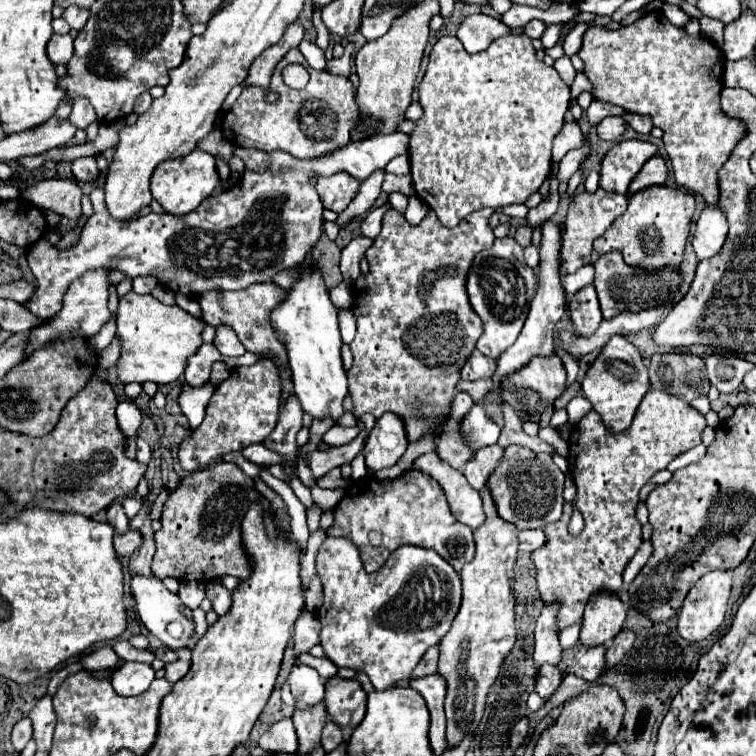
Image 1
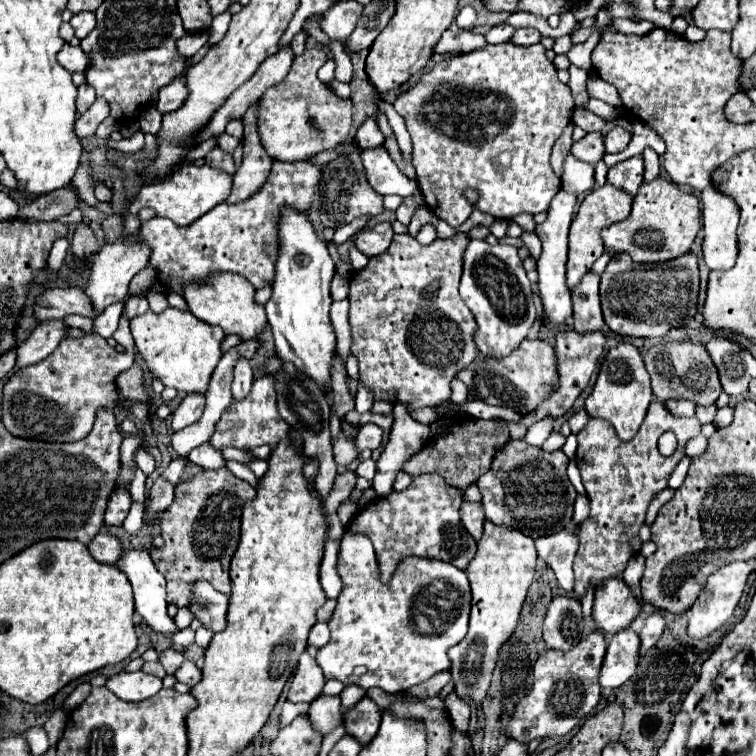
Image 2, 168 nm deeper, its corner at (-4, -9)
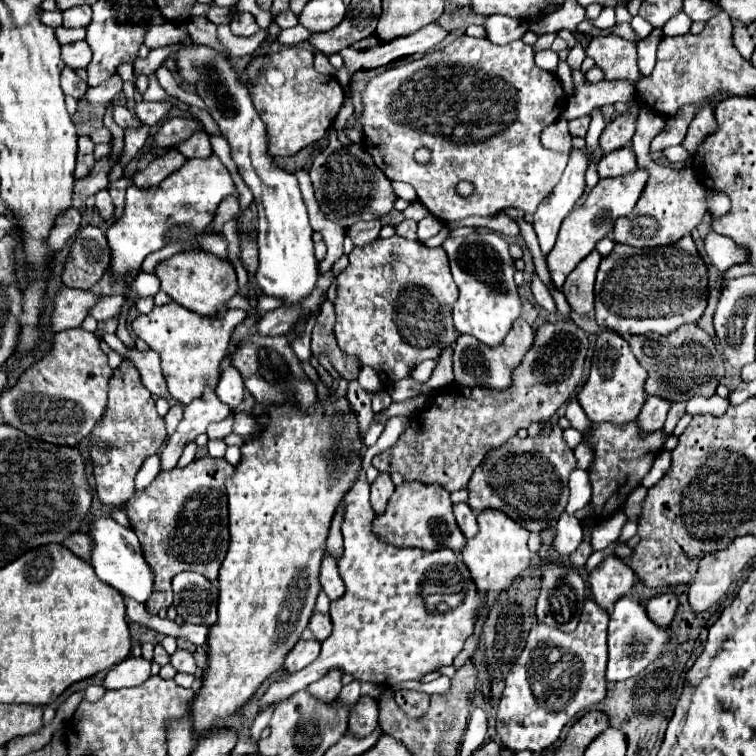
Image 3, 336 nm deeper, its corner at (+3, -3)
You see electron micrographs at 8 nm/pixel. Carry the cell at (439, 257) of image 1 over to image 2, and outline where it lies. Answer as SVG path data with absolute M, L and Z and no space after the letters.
M458 232L452 238L434 240L430 246L420 246L418 240L412 238L410 234L396 234L390 248L384 254L370 258L368 266L364 270L356 272L354 278L350 280L348 300L350 300L350 326L352 326L352 354L358 358L358 364L360 364L360 382L372 392L376 402L384 400L384 402L390 402L390 404L404 404L404 406L408 406L408 412L420 410L424 406L438 406L438 404L450 400L450 382L456 378L456 374L460 370L468 368L474 362L474 358L478 354L478 348L476 348L476 342L474 342L474 336L472 336L472 332L476 332L476 322L472 320L472 312L460 300L460 294L458 294L460 268L464 264L462 256L464 256L464 248L468 246L468 240L470 240L468 234Z

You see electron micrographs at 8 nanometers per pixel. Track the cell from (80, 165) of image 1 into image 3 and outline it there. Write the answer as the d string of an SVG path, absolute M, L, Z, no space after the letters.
M101 190L95 194L95 208L99 210L101 220L107 222L113 218L113 202L111 202L111 196L107 190Z

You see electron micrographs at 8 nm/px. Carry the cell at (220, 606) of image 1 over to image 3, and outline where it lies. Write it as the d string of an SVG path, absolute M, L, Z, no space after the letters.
M181 572L173 578L177 614L189 624L213 626L217 622L219 590L197 572Z

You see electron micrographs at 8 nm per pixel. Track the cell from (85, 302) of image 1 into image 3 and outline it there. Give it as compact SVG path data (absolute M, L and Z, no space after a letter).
M211 154L209 158L191 158L177 172L161 182L161 186L153 186L149 190L139 190L137 186L127 188L127 204L121 220L113 222L107 228L107 240L111 248L111 268L117 280L125 280L125 274L131 270L139 270L141 262L147 254L161 250L163 242L171 226L187 226L193 232L203 232L211 220L215 218L217 206L227 196L239 196L229 170L221 164L221 160Z

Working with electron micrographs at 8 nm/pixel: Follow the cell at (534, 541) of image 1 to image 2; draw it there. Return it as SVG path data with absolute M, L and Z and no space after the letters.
M562 530L558 534L538 538L536 540L538 560L542 560L546 566L550 566L556 572L556 580L564 590L574 588L574 576L572 576L572 560L578 550L578 538L572 530Z

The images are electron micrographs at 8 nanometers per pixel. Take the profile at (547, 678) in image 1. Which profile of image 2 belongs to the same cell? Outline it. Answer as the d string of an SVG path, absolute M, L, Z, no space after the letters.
M592 632L568 652L546 650L534 664L534 688L518 702L514 716L506 726L506 734L520 742L530 742L532 738L562 736L578 726L600 700L598 670L602 666L604 652L606 642L600 632Z

